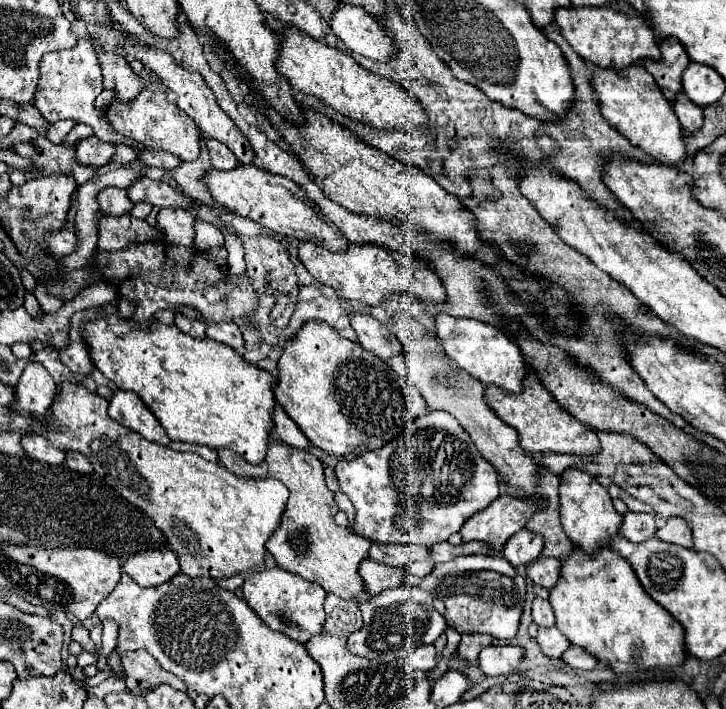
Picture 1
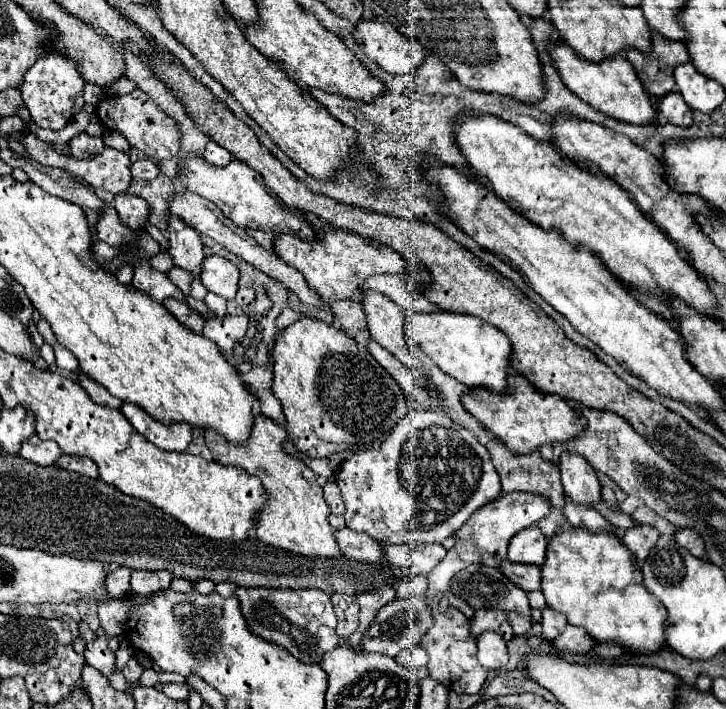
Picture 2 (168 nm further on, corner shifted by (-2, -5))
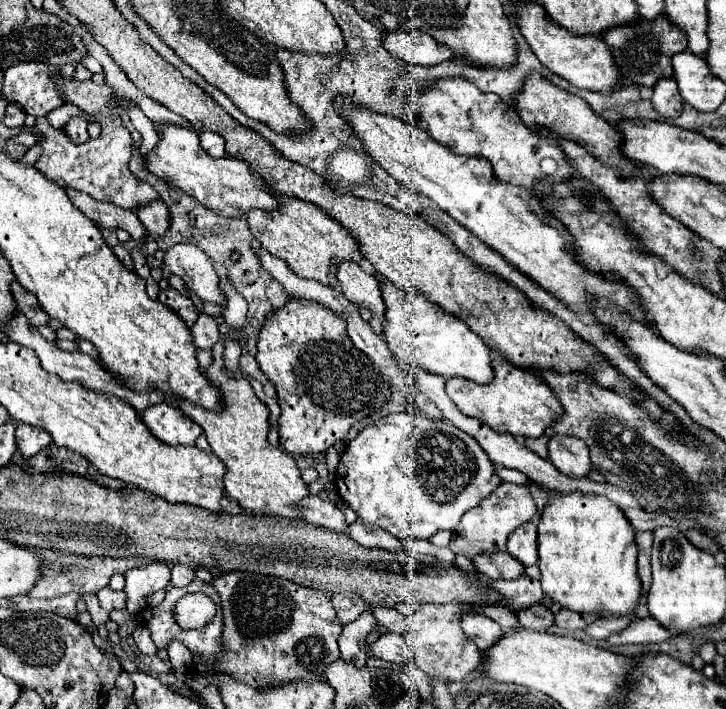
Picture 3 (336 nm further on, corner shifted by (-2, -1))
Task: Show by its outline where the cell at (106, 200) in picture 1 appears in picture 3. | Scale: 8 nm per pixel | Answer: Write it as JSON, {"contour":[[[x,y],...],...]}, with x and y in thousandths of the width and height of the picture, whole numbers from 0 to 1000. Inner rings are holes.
{"contour":[[[208,282],[205,288],[197,288],[186,296],[189,307],[194,310],[194,316],[200,319],[200,324],[211,333],[219,336],[225,324],[230,324],[233,316],[233,299],[230,291],[222,282]]]}

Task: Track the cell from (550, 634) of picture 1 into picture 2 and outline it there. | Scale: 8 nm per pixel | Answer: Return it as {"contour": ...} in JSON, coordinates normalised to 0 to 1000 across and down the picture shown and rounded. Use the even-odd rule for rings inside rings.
{"contour":[[[781,883],[775,894],[767,903],[762,903],[767,920],[775,922],[809,922],[820,908],[822,906],[814,903],[814,897],[803,891],[803,886],[792,886],[792,883]]]}

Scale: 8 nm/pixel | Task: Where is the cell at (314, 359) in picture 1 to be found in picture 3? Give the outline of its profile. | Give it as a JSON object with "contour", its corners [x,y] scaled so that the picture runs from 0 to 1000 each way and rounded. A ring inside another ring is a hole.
{"contour":[[[401,420],[365,454],[354,491],[354,511],[362,528],[376,539],[384,559],[384,626],[401,640],[448,638],[464,621],[472,621],[489,598],[497,598],[511,584],[525,578],[539,559],[539,547],[528,536],[522,519],[517,519],[517,513],[511,513],[511,508],[486,488],[481,471],[475,468],[472,449],[442,429]]]}

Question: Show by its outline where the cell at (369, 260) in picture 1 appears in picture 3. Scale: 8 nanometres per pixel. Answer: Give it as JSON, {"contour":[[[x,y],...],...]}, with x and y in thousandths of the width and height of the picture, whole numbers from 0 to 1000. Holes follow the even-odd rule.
{"contour":[[[384,276],[384,285],[390,293],[384,299],[340,299],[340,313],[343,322],[351,333],[351,339],[373,358],[382,364],[393,367],[398,378],[415,389],[415,392],[428,392],[442,401],[459,401],[464,392],[464,375],[475,367],[497,370],[500,358],[494,355],[494,341],[486,336],[481,324],[475,324],[461,307],[456,307],[450,299],[439,299],[437,291],[409,282],[409,279],[395,279]]]}

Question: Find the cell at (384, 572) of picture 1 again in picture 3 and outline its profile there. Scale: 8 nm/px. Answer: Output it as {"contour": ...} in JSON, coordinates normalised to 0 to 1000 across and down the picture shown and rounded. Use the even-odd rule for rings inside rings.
{"contour":[[[508,855],[489,877],[472,883],[472,894],[467,897],[467,914],[470,928],[489,937],[503,939],[506,931],[506,897],[519,889],[519,874],[514,869],[514,855]]]}

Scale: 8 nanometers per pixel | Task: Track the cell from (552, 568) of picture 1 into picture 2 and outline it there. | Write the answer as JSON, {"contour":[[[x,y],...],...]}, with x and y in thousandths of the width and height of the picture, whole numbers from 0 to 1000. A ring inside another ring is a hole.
{"contour":[[[693,793],[687,801],[707,824],[715,824],[715,829],[720,829],[723,835],[745,832],[745,801],[742,798]]]}

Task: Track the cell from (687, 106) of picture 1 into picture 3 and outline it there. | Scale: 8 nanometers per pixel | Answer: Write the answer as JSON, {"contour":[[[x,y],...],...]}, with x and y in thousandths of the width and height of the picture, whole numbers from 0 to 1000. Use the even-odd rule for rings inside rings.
{"contour":[[[927,110],[919,113],[908,113],[908,118],[902,118],[902,133],[897,138],[902,155],[913,164],[913,166],[930,166],[938,164],[941,158],[941,138],[935,133],[935,124],[930,118]]]}

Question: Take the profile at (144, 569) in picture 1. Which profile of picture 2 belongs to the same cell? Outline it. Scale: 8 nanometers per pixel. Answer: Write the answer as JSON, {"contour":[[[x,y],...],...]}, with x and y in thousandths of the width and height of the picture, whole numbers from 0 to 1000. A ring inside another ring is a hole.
{"contour":[[[183,804],[180,807],[180,835],[200,841],[216,832],[230,832],[233,821],[236,821],[236,810],[233,807],[197,807],[197,804]]]}

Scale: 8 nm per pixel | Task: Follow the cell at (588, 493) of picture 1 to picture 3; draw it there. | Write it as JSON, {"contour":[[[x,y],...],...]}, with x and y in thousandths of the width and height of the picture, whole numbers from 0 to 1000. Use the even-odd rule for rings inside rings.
{"contour":[[[762,615],[756,621],[756,649],[784,674],[809,674],[817,660],[809,626],[784,615]]]}

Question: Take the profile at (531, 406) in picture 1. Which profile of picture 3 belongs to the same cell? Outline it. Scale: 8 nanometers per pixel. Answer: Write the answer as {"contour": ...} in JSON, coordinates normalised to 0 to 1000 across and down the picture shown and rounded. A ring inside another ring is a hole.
{"contour":[[[693,505],[679,508],[682,533],[676,542],[657,542],[643,533],[621,533],[616,539],[618,561],[640,581],[640,587],[665,592],[687,612],[707,612],[723,618],[742,618],[764,592],[775,587],[775,573],[759,553],[751,536],[737,525],[707,516]]]}

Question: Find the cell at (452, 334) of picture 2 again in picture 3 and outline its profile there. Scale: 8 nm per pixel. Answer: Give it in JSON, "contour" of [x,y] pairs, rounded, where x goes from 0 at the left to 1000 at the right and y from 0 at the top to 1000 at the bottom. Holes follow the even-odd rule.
{"contour":[[[522,389],[522,395],[528,398],[525,409],[533,429],[528,477],[550,511],[577,513],[610,533],[635,530],[660,542],[674,542],[674,536],[679,536],[676,494],[638,451],[613,440],[605,429],[591,426],[585,417],[563,415],[539,403],[528,389]]]}

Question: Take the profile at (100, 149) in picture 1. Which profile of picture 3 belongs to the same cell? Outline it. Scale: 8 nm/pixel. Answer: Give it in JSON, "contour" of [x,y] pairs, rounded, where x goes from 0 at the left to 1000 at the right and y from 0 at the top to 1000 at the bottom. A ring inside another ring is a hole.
{"contour":[[[101,166],[92,178],[90,178],[90,186],[95,192],[95,197],[101,203],[114,203],[123,197],[123,186],[120,186],[120,172],[114,166]]]}

